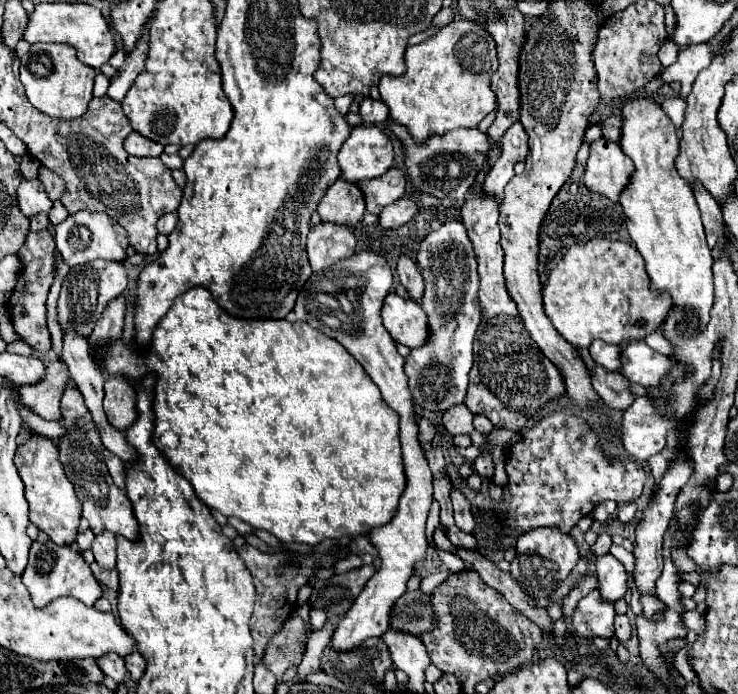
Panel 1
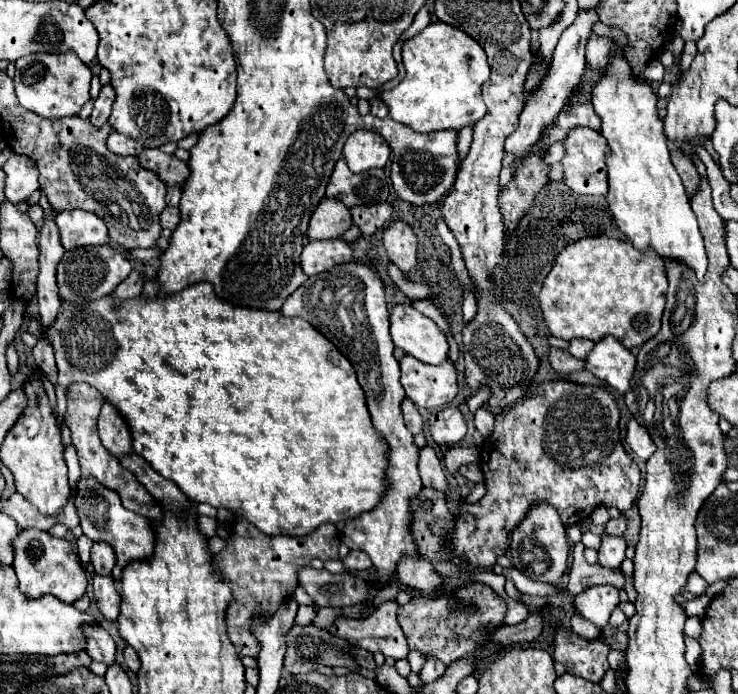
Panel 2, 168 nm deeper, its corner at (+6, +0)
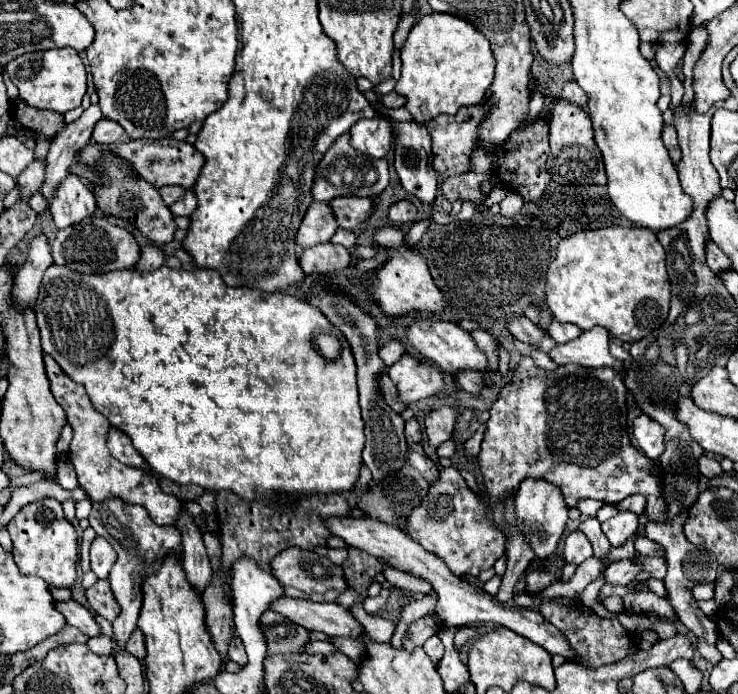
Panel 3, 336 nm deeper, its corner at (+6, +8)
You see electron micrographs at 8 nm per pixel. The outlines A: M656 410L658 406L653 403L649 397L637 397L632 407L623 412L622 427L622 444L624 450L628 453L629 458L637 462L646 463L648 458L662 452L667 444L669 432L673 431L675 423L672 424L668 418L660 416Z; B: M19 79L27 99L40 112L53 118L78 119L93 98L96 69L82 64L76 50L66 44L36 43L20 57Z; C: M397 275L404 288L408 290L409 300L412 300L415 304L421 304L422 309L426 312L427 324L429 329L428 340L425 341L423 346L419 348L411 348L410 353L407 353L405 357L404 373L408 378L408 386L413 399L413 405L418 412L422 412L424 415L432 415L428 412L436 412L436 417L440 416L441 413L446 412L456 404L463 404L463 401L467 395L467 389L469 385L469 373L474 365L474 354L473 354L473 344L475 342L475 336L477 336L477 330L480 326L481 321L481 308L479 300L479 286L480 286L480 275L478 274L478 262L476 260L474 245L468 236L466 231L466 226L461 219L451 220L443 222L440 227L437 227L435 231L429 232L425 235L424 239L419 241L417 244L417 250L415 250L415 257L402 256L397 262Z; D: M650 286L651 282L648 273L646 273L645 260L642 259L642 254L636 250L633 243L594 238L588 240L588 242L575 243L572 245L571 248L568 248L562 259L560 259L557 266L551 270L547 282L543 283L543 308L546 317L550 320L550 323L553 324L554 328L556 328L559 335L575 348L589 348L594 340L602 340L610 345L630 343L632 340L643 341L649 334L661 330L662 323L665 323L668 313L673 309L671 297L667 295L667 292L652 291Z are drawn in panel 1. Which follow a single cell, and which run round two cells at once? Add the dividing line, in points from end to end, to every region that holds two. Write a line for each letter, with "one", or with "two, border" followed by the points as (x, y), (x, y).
A: one
B: one
C: two, border (414, 258), (424, 284), (420, 299), (421, 303)
D: one

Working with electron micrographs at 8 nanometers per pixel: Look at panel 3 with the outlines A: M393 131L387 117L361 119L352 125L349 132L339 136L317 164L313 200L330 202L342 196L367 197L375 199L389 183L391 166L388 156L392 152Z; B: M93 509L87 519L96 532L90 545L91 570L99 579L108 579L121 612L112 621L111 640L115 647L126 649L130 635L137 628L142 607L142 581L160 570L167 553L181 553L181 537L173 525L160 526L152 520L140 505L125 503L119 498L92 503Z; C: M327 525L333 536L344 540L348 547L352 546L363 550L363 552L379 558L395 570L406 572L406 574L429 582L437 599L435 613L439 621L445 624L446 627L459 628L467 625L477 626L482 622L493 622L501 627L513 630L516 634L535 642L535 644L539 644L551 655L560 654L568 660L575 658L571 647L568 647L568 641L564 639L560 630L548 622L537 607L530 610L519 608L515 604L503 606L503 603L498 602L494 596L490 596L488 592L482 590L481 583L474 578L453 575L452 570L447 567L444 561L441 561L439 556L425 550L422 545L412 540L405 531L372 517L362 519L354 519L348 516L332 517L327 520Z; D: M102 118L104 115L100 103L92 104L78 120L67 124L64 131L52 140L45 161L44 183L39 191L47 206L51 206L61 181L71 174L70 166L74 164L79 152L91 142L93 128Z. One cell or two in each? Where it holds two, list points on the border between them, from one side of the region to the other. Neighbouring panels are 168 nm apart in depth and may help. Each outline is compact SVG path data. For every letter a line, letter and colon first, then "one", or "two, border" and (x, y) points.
A: two, border (349, 132), (349, 143), (355, 150), (373, 157), (387, 158)
B: two, border (96, 535), (103, 537), (116, 555), (107, 578)
C: one
D: one

